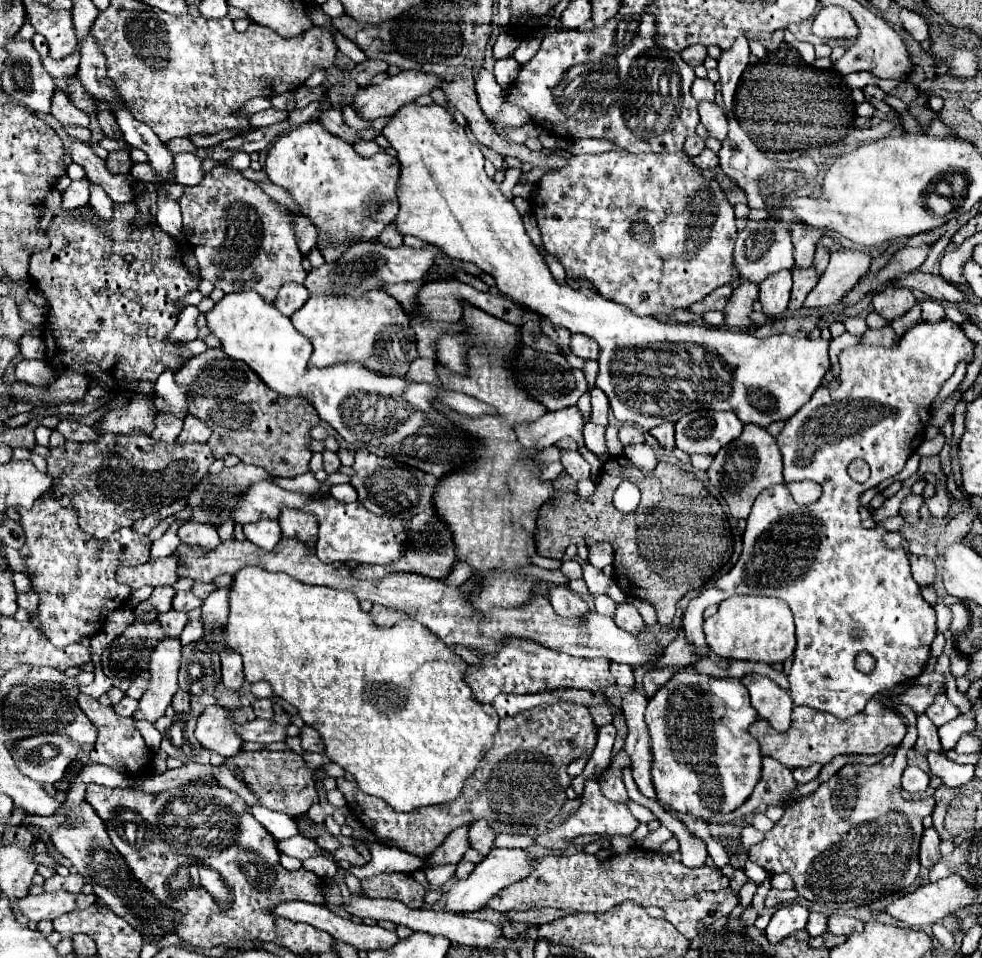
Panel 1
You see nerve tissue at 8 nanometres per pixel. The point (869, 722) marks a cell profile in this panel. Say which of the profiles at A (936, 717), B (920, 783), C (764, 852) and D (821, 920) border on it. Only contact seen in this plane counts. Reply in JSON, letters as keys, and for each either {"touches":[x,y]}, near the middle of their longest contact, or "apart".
{"A":"apart","B":"apart","C":{"touches":[906,731]},"D":"apart"}

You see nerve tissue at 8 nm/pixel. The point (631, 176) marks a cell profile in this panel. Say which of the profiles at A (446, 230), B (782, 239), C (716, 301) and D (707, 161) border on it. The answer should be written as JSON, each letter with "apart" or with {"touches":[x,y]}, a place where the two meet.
{"A":{"touches":[623,304]},"B":{"touches":[732,259]},"C":{"touches":[711,293]},"D":{"touches":[695,165]}}

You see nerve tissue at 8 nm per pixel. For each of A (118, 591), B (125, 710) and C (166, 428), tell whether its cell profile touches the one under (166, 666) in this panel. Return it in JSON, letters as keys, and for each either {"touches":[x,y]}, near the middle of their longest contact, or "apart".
{"A":"apart","B":{"touches":[136,708]},"C":"apart"}

